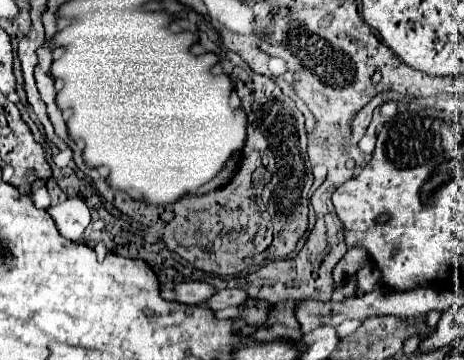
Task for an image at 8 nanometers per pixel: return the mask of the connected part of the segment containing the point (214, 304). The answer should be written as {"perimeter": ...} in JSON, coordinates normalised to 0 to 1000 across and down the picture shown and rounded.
{"perimeter":[[[481,803],[481,808],[468,808],[446,836],[446,853],[455,853],[459,864],[472,864],[472,858],[485,858],[485,853],[515,853],[532,831],[537,831],[537,819],[528,819],[528,808],[519,808],[519,803]]]}

